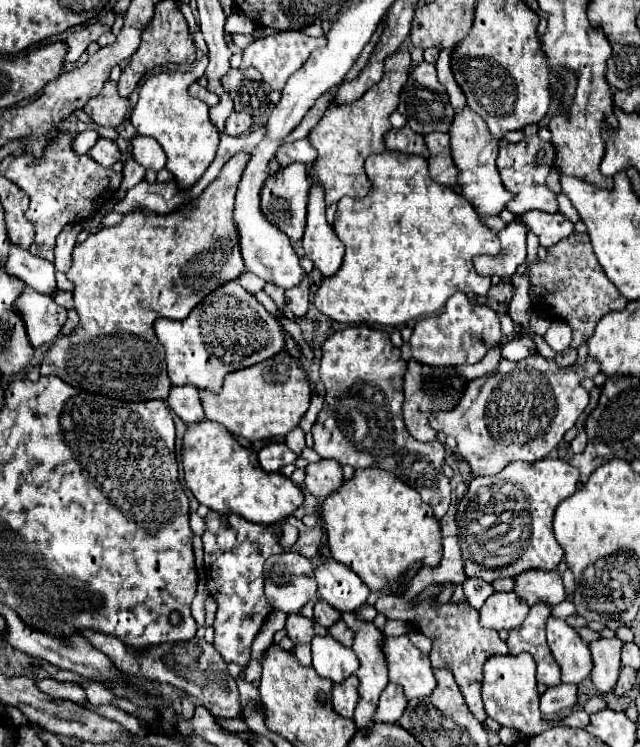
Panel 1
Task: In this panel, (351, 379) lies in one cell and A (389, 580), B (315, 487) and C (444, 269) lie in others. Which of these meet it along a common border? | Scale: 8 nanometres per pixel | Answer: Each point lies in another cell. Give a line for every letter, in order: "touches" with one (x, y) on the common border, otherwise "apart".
A: touches (405, 484)
B: touches (332, 458)
C: touches (356, 324)

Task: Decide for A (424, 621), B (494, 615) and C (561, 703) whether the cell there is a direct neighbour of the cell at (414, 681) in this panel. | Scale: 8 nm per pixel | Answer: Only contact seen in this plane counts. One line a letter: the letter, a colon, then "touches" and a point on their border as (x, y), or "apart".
A: touches (430, 661)
B: apart
C: apart

